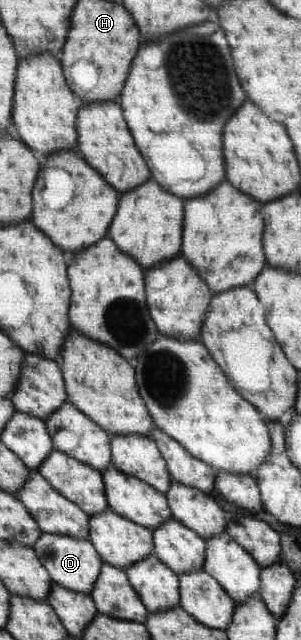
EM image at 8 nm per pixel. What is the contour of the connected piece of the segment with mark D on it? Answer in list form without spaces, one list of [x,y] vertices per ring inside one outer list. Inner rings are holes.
[[[42,533],[32,550],[49,574],[51,582],[72,592],[91,594],[103,562],[88,539],[72,539],[64,535]]]

